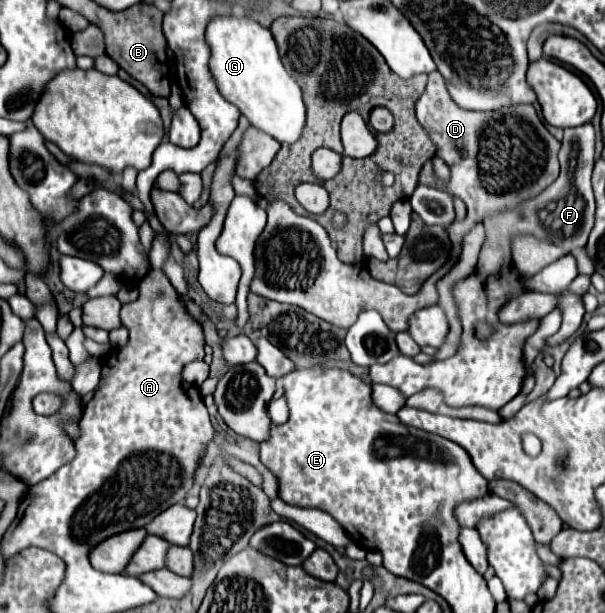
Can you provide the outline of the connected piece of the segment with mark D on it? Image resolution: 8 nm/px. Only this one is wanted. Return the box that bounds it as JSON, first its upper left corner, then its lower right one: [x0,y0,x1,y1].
[416,71,560,239]

